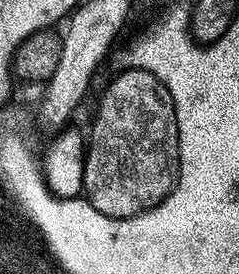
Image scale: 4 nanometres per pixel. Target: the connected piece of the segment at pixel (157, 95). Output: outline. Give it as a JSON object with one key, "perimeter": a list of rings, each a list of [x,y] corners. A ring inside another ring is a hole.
{"perimeter":[[[131,66],[125,70],[107,85],[106,92],[98,99],[90,135],[88,131],[82,178],[84,197],[93,207],[100,209],[100,213],[113,219],[131,219],[151,211],[170,196],[171,189],[178,182],[178,122],[172,97],[152,73]]]}

